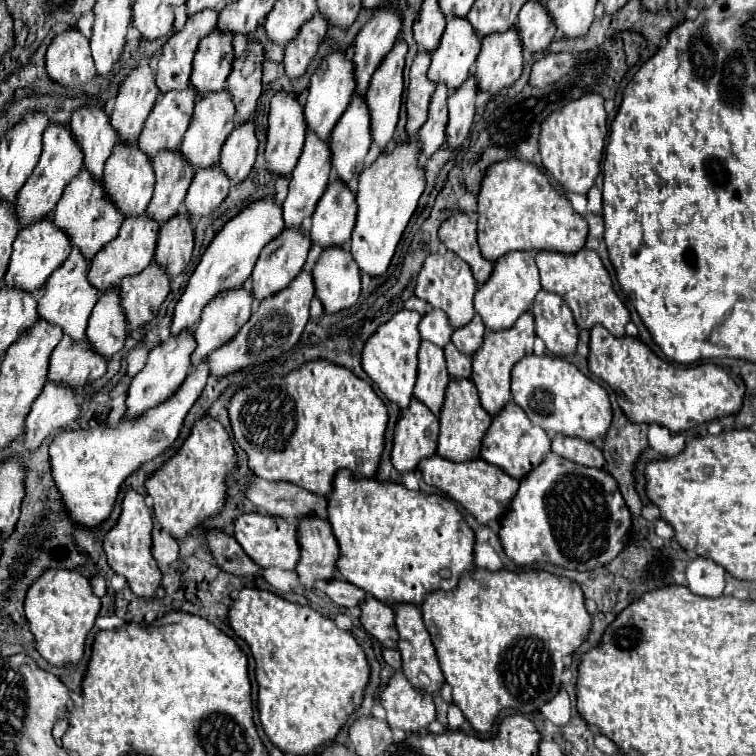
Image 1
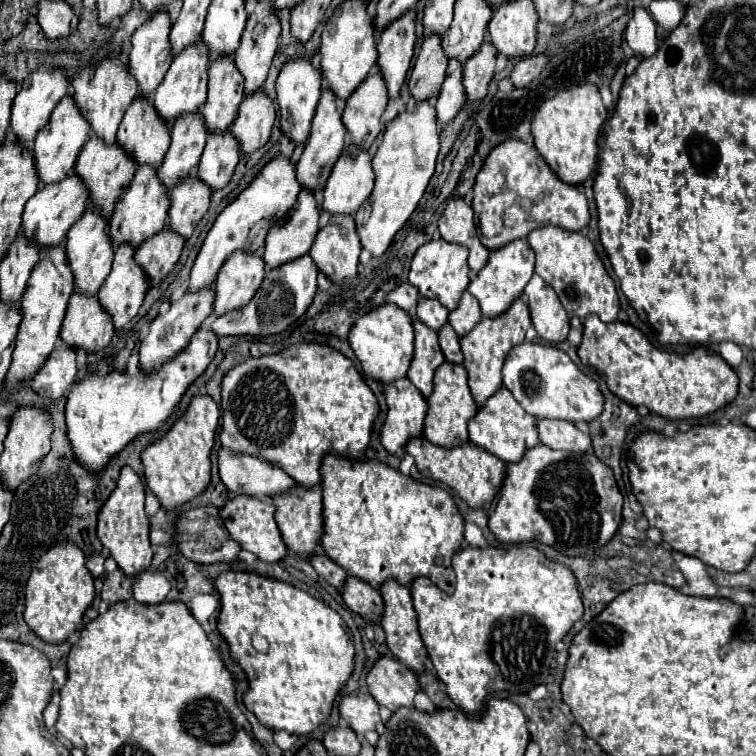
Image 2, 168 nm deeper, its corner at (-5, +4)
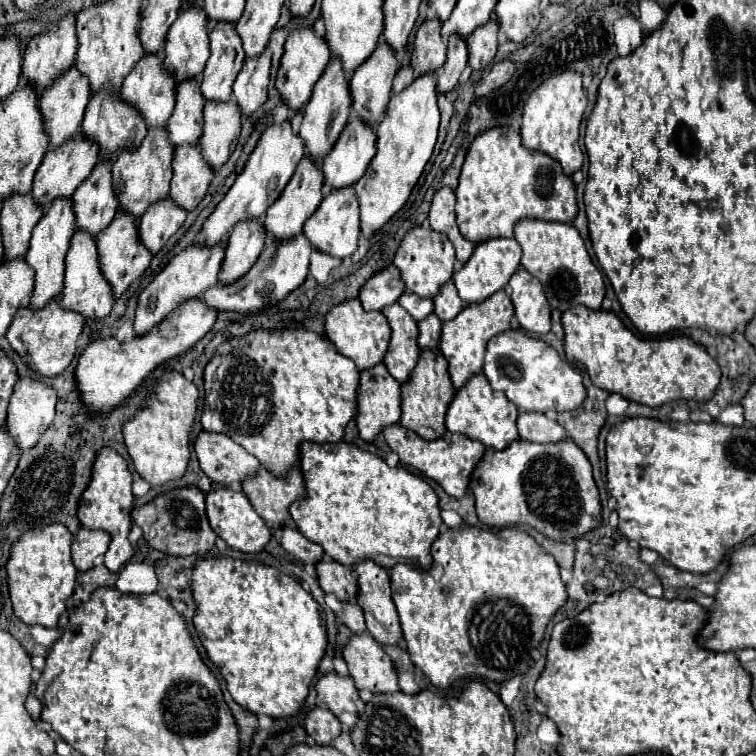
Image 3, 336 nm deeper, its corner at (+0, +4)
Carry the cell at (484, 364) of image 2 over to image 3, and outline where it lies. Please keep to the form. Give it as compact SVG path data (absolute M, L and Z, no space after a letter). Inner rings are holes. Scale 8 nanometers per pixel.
M498 290L496 294L486 298L486 302L480 302L480 304L474 304L474 306L466 306L458 314L458 318L442 324L440 350L444 352L444 358L450 362L450 378L454 382L456 390L466 386L472 376L482 372L484 352L486 352L488 342L494 336L510 330L512 316L514 316L514 306L512 306L510 296L504 290Z

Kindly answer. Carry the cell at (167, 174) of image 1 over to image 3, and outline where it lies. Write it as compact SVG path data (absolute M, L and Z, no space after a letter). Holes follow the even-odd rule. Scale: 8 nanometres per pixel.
M186 82L186 86L178 86L176 90L176 108L170 116L166 130L168 138L174 144L174 148L188 144L198 144L202 136L202 94L198 94L198 82Z

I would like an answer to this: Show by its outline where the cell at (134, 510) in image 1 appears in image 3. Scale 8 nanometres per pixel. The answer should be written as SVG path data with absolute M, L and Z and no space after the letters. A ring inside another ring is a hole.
M102 450L98 456L98 464L94 464L92 482L82 494L82 502L78 506L78 518L88 530L104 530L112 536L108 552L104 554L104 564L110 572L120 572L120 568L134 556L134 546L128 540L132 528L132 510L134 510L134 494L132 494L132 474L128 464L116 450Z

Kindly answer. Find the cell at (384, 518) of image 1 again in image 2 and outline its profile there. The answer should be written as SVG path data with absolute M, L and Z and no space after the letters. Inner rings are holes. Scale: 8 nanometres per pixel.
M331 452L321 462L321 488L321 548L333 562L371 586L389 578L407 586L413 578L427 576L441 590L453 592L451 558L463 544L463 516L443 488L403 476L379 460L349 460Z

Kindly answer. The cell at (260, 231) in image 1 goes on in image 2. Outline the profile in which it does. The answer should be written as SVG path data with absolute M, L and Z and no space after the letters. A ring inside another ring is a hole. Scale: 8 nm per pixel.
M275 156L269 160L261 172L251 180L251 184L215 218L211 230L207 232L207 238L195 258L195 266L191 268L191 284L189 290L201 290L209 286L215 278L227 256L235 250L249 250L257 252L267 236L267 230L275 226L295 204L297 194L301 192L301 184L295 174L295 166L291 164L289 156Z

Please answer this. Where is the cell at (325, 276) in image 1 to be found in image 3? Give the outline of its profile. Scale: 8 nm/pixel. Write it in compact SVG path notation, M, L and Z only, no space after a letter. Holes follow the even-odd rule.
M332 190L328 198L324 198L316 210L316 214L310 216L310 220L304 226L304 236L310 240L312 248L334 256L344 258L352 256L358 248L358 198L354 190Z

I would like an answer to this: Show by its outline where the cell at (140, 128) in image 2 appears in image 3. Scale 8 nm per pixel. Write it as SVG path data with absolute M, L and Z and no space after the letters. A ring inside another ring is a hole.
M158 54L144 56L142 62L134 66L134 74L126 78L120 94L126 104L138 110L148 128L164 128L176 102L174 86L170 86L170 78L162 74L158 62L162 62Z

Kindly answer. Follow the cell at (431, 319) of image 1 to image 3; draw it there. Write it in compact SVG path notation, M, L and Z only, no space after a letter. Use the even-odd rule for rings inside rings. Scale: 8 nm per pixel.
M404 292L404 296L398 300L398 304L402 308L406 308L406 312L416 320L424 320L428 318L432 312L434 312L434 302L432 298L422 298L422 296L416 296L416 294L410 294L410 292Z

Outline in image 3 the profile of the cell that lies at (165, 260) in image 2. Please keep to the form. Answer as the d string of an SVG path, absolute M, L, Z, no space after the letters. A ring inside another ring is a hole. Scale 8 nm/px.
M166 198L166 202L158 202L158 206L150 206L150 210L140 218L140 226L138 226L140 242L152 254L158 254L162 244L180 230L184 220L186 220L186 210L174 206L174 202Z

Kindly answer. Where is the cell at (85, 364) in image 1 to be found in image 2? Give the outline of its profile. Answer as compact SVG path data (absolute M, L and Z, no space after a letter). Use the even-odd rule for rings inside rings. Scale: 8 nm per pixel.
M71 294L61 326L61 340L75 350L97 352L111 342L113 320L97 298L75 298Z

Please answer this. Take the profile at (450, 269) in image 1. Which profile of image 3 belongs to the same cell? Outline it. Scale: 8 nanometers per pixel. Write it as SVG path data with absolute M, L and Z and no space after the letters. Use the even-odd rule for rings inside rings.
M426 228L410 230L404 236L404 240L394 256L394 266L400 270L402 280L406 282L406 288L410 292L414 292L418 296L426 296L426 298L438 296L440 288L452 280L454 262L456 262L456 250L450 244L450 240L446 238L446 234L426 230Z

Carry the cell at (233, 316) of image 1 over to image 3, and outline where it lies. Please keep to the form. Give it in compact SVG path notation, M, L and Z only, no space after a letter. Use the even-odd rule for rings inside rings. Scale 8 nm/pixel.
M242 222L242 226L234 226L228 236L226 256L222 260L222 270L218 274L218 282L228 286L240 280L258 260L266 240L266 230L256 222Z

